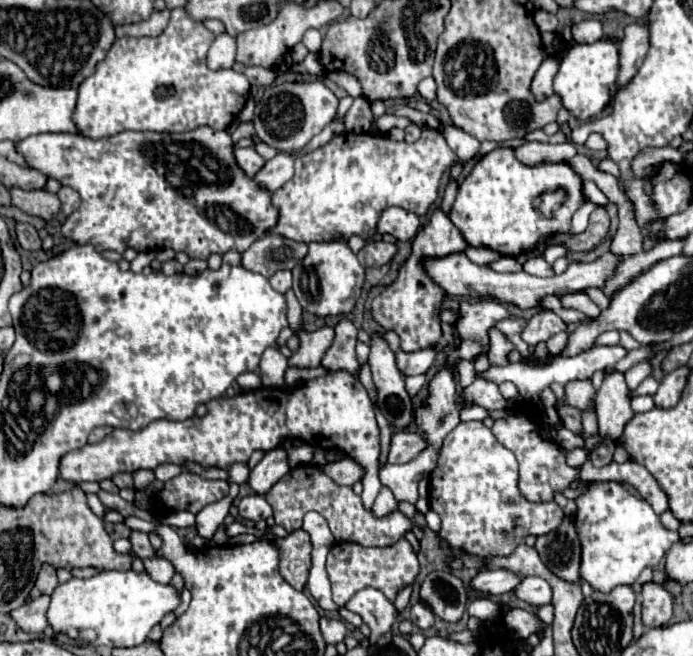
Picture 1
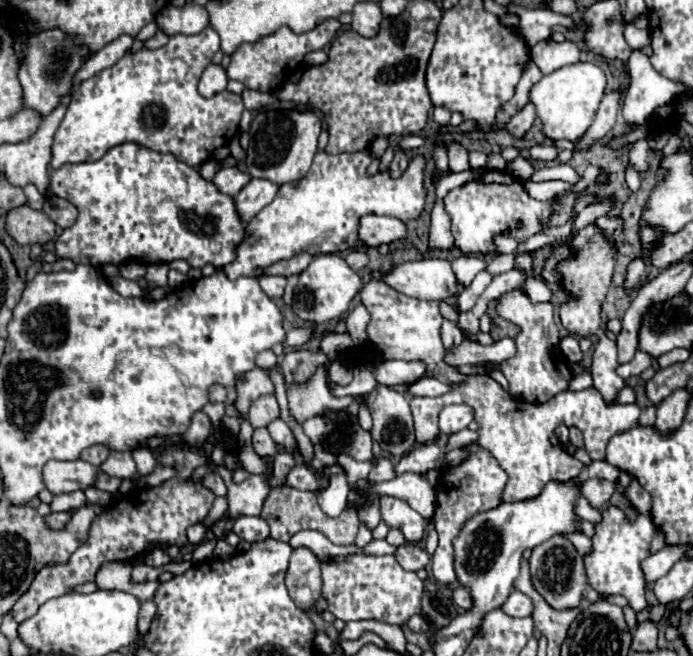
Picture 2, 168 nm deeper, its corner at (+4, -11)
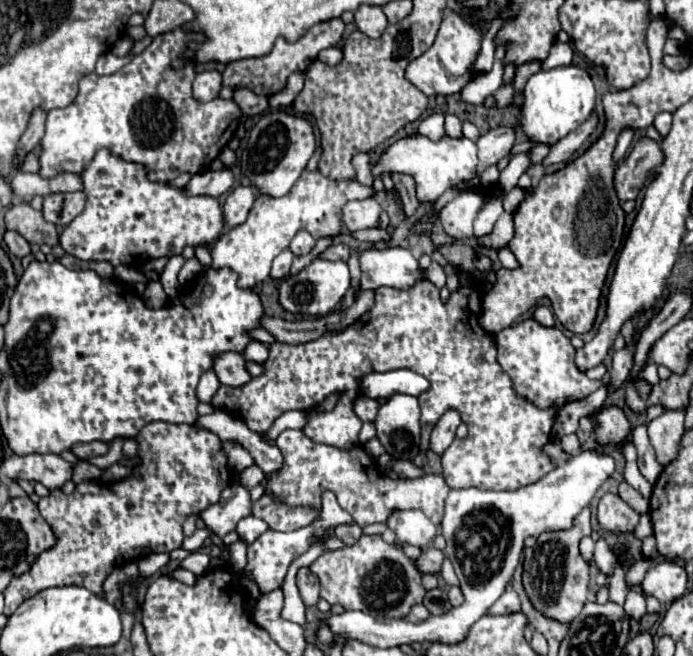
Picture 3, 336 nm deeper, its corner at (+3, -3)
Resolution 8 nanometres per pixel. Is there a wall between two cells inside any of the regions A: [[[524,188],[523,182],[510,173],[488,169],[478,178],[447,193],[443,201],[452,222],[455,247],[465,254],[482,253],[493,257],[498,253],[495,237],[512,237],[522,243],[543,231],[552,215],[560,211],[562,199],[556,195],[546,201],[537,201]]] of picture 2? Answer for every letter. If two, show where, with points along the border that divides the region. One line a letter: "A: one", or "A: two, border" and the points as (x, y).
A: one

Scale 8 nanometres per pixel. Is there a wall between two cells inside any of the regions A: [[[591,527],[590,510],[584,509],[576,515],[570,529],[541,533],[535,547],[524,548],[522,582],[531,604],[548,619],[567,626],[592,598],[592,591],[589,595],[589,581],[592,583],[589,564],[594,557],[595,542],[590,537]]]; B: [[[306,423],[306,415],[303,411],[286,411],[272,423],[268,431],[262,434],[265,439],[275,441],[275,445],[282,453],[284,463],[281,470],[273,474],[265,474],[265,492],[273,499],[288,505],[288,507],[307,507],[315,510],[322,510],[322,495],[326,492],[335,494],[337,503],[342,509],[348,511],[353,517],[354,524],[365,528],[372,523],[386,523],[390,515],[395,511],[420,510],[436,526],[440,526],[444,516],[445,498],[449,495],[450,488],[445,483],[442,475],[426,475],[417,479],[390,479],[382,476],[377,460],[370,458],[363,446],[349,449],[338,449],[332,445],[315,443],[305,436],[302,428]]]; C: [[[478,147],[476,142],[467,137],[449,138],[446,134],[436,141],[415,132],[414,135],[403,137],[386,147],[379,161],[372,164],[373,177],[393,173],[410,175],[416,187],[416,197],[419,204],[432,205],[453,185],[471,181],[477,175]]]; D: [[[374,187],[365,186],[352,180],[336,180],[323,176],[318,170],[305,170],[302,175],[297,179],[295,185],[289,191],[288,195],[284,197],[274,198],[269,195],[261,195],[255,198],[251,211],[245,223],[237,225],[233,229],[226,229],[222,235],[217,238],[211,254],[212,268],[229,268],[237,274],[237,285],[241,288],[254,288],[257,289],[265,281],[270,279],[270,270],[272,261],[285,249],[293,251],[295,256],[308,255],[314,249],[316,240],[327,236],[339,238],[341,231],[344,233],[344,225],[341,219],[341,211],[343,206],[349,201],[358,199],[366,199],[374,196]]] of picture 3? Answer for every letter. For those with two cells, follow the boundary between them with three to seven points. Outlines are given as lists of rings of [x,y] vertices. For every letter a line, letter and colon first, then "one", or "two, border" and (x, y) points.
A: two, border (589, 536), (587, 535), (579, 542), (580, 554), (588, 564)
B: two, border (301, 430), (299, 428), (285, 428), (276, 437), (275, 441)
C: one
D: two, border (316, 239), (307, 230), (301, 229), (292, 238), (288, 248)

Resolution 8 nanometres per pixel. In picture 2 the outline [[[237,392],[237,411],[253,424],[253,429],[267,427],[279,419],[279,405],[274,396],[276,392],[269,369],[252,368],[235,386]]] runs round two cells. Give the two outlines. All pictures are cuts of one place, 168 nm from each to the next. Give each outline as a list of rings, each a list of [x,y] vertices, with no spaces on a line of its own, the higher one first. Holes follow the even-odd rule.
[[[257,366],[243,375],[235,388],[237,398],[234,405],[236,405],[237,411],[240,411],[244,416],[246,416],[252,401],[264,395],[274,395],[276,392],[269,369]]]
[[[264,395],[252,401],[245,419],[253,424],[253,429],[267,427],[275,419],[279,419],[279,405],[274,395]]]

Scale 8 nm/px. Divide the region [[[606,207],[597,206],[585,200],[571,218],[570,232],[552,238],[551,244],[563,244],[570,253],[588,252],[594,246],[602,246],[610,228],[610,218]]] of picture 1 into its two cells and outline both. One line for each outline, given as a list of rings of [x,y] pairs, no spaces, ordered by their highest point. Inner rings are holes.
[[[590,200],[584,201],[584,204],[576,210],[575,214],[573,214],[573,218],[571,218],[569,235],[574,236],[586,230],[590,215],[596,207],[597,205],[590,202]]]
[[[597,206],[591,213],[589,224],[586,230],[577,235],[560,234],[552,238],[551,244],[563,244],[570,253],[588,252],[594,246],[602,246],[602,242],[607,238],[610,228],[610,218],[606,207]]]

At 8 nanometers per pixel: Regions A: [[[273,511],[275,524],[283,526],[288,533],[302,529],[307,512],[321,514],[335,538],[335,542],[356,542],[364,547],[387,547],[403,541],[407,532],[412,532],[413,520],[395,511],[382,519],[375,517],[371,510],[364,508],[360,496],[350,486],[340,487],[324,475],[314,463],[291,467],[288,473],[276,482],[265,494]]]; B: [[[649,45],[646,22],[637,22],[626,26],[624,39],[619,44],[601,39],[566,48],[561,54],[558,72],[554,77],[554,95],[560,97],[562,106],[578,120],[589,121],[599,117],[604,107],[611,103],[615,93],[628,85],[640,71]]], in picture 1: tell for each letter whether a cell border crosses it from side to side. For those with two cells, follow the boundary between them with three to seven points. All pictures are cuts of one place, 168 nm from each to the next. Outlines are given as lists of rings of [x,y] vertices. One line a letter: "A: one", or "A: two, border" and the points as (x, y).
A: one
B: two, border (618, 44), (619, 57), (614, 84), (617, 90)

